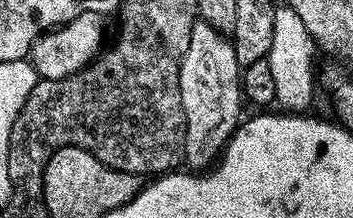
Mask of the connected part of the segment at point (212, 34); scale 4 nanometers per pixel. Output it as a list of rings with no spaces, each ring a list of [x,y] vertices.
[[[196,20],[191,29],[189,48],[185,51],[185,60],[181,60],[179,69],[179,87],[181,88],[181,108],[185,116],[185,152],[183,157],[192,171],[203,172],[222,155],[227,147],[227,139],[240,125],[239,102],[241,103],[241,67],[234,54],[234,44],[220,31],[214,30],[207,22]]]

